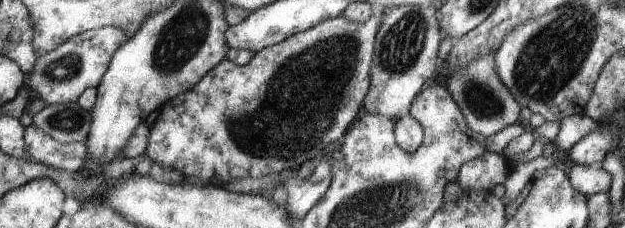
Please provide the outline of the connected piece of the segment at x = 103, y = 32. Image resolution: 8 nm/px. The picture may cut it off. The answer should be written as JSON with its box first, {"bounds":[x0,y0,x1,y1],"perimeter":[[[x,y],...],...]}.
{"bounds":[27,26,129,105],"perimeter":[[[114,26],[79,33],[37,59],[36,67],[27,77],[28,85],[46,105],[77,102],[86,89],[97,89],[109,69],[109,61],[129,39],[125,30]]]}

